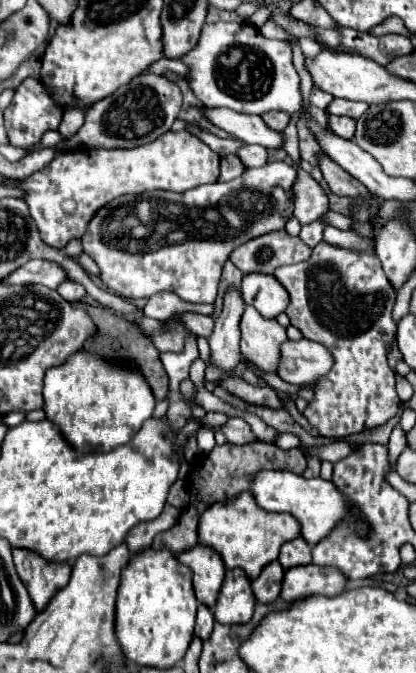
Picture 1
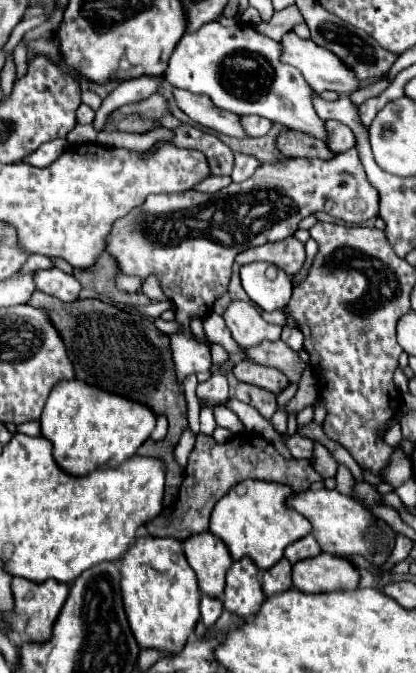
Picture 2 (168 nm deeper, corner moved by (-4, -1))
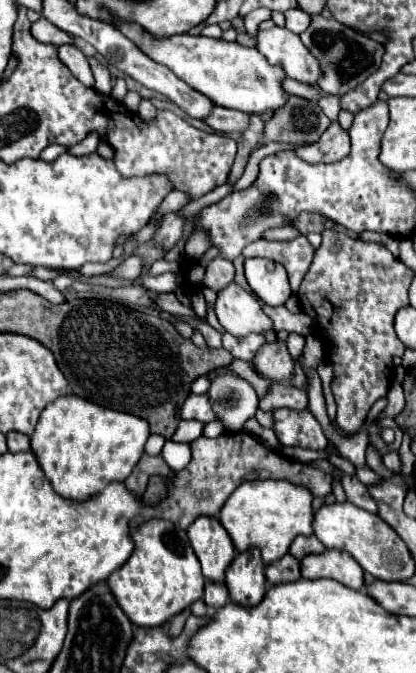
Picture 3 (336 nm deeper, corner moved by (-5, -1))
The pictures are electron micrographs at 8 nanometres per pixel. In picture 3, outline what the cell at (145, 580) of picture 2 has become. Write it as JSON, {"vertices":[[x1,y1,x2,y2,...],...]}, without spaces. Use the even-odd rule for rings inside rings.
{"vertices":[[149,519,131,533,135,545,131,557,107,579,107,585,135,625,165,625,173,615,187,609,193,601,203,597,203,575,199,559,195,557,187,533,165,519]]}

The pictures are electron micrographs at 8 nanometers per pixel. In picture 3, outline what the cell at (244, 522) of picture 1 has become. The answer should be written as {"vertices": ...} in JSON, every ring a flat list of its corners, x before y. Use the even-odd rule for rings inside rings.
{"vertices":[[255,479,245,481,239,485,239,489,235,489,235,493,225,501,219,513,219,521,227,529,237,551,255,545,261,549,263,563,269,565,289,551,289,545,297,535,313,533,311,503,313,495,303,485,293,485,291,481,285,480]]}

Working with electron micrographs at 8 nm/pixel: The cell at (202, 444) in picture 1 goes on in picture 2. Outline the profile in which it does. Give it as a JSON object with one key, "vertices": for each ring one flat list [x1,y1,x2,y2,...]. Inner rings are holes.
{"vertices":[[202,409,200,411,200,433,212,435,214,429,216,429,216,421,214,421,214,415,212,415,212,409]]}

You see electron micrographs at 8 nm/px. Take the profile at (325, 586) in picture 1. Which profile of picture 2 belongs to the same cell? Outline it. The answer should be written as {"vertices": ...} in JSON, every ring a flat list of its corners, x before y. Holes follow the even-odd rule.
{"vertices":[[320,553,292,567,292,583,302,593,326,593,358,587,358,569,344,557]]}

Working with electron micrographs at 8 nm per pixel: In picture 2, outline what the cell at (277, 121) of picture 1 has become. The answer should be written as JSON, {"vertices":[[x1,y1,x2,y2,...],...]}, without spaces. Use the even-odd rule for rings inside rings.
{"vertices":[[250,115,250,117,242,117,242,125,246,125,246,133,250,133,250,137,262,137,270,131,272,121,258,115]]}

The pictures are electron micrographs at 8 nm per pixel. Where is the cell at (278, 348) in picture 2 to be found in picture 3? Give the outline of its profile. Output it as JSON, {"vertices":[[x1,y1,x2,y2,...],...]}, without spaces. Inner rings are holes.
{"vertices":[[223,333,223,349,227,349,233,357,251,361,251,357,259,351,259,347,265,343,263,335,251,333,245,337,233,337,231,333]]}

